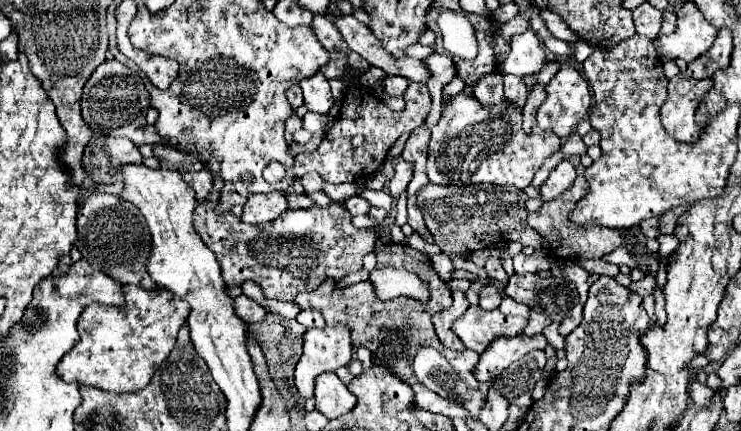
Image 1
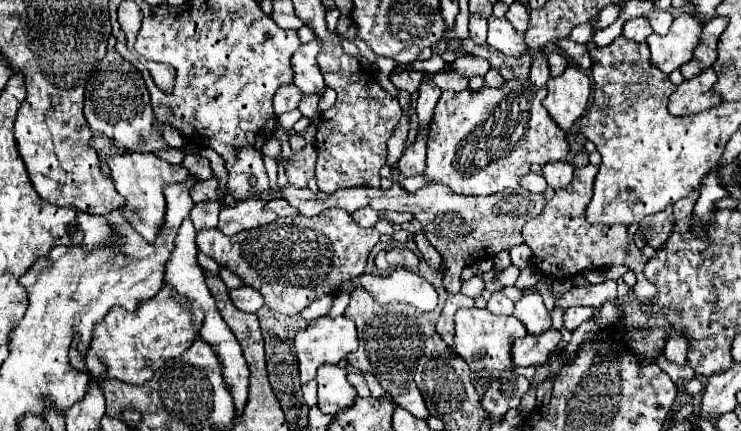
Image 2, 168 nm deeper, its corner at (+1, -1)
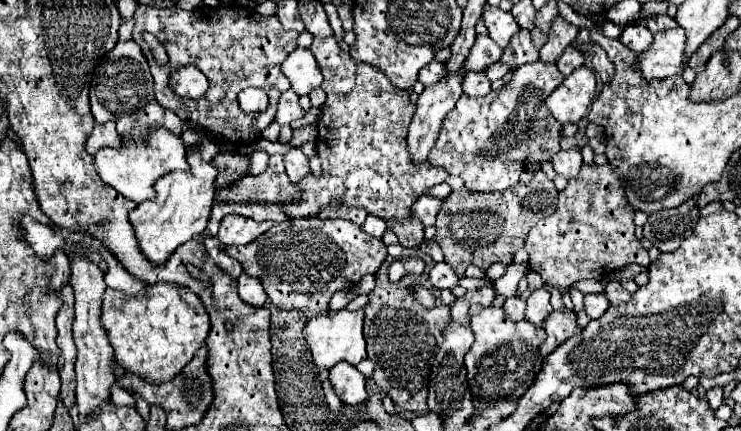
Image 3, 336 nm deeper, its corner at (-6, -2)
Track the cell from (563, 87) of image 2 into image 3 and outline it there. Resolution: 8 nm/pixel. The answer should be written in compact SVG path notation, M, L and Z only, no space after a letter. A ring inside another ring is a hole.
M586 66L574 70L546 100L552 116L560 122L578 124L596 96L596 74Z

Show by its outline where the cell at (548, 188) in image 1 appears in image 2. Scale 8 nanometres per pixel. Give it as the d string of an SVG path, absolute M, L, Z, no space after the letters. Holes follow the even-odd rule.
M557 161L557 163L547 163L543 167L543 177L551 189L563 189L571 183L573 177L573 165L567 161Z

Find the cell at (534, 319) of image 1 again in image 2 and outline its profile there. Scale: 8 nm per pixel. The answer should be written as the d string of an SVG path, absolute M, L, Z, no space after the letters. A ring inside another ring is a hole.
M525 295L515 305L513 317L517 317L529 331L529 335L539 337L551 327L551 315L541 299L541 295Z

